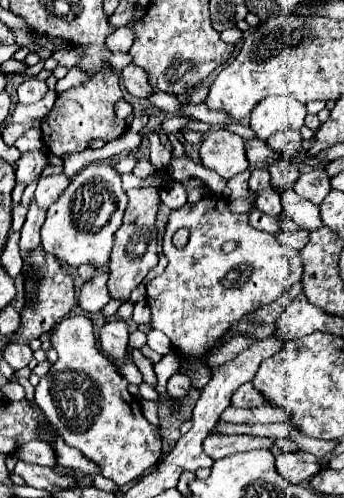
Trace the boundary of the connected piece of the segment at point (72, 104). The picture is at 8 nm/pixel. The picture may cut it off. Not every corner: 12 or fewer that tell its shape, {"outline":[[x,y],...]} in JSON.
{"outline":[[111,69],[57,95],[41,121],[51,155],[125,131]]}

